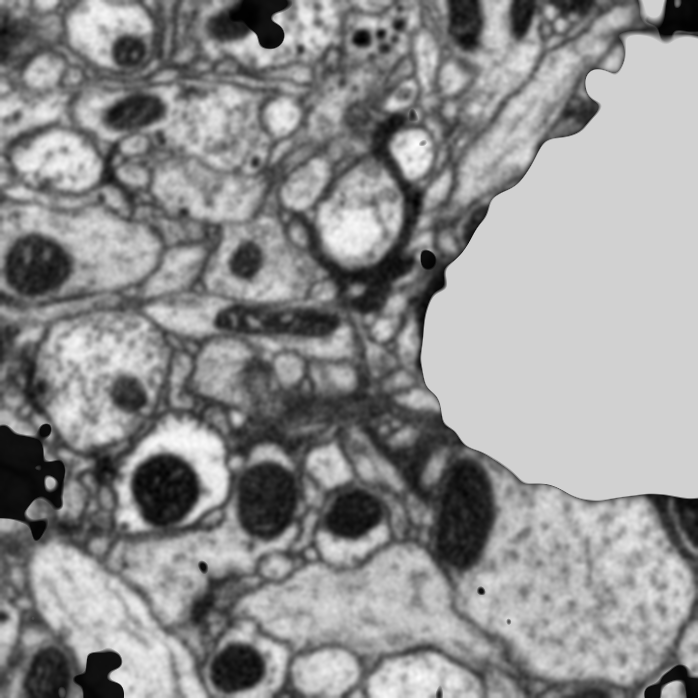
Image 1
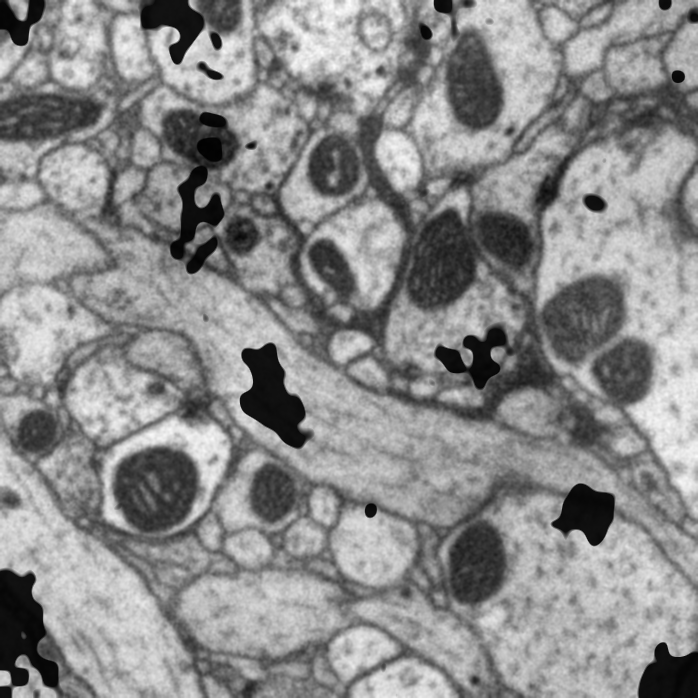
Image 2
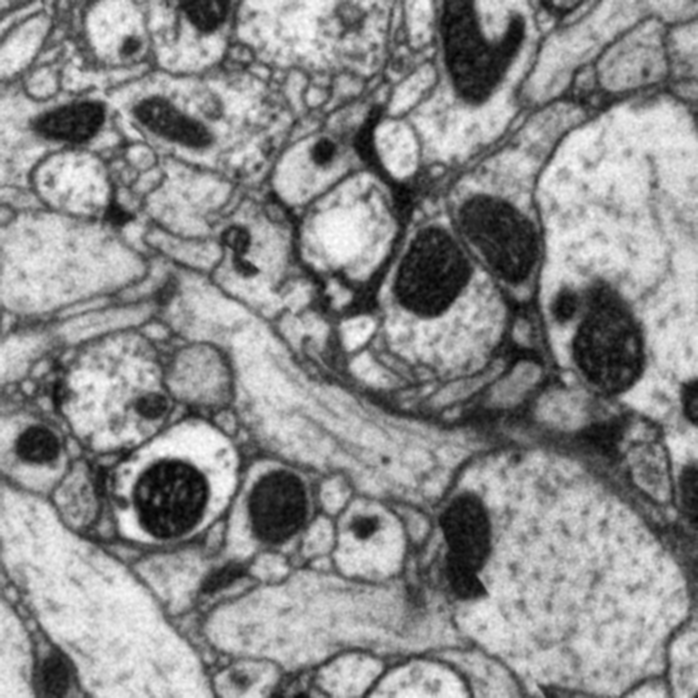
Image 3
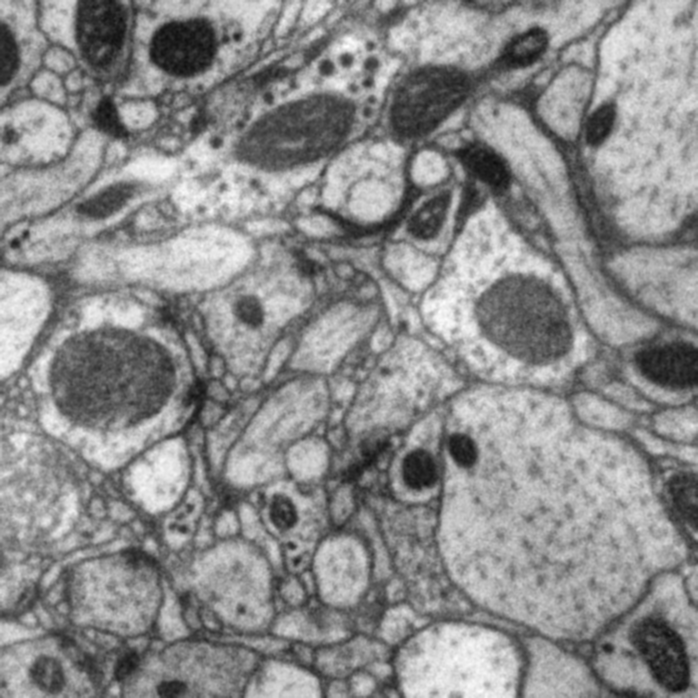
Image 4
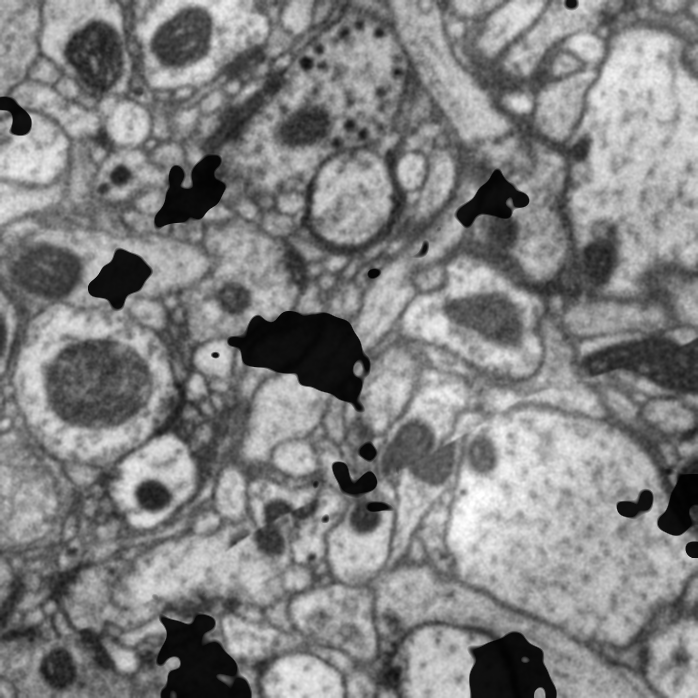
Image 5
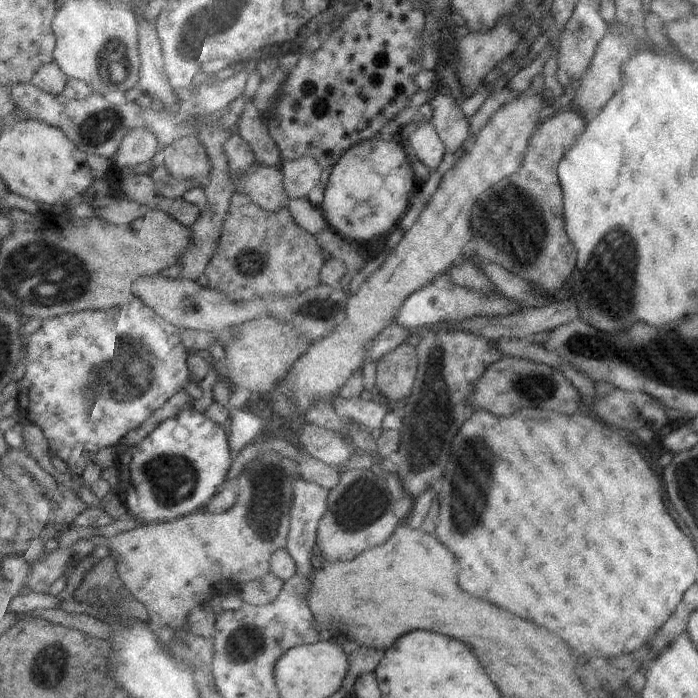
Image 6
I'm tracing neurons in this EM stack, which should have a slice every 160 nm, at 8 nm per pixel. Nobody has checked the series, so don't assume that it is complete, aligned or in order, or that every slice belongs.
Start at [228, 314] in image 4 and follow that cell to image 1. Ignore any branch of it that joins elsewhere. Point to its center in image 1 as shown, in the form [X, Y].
[257, 262]

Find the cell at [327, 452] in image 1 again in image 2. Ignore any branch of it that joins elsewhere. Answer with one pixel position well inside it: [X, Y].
[325, 506]

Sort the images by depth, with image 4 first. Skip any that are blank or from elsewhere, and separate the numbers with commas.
4, 5, 6, 1, 3, 2

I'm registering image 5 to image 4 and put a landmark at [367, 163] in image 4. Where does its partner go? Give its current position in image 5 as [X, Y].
[355, 169]

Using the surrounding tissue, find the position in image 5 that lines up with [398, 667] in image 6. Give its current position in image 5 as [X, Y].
[406, 673]

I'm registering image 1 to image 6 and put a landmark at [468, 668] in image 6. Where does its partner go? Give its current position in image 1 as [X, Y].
[464, 680]

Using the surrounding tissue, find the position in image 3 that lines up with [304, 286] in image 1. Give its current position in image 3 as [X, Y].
[297, 277]

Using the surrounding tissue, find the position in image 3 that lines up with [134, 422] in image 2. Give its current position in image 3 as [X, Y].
[141, 431]

